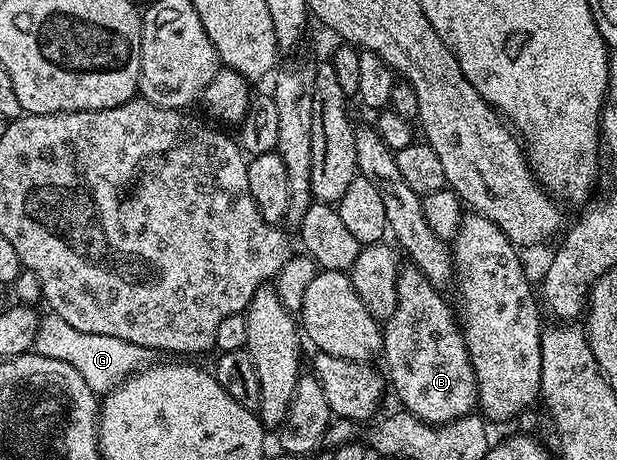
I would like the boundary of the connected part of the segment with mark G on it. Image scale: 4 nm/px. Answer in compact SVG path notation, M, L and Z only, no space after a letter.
M53 314L43 315L39 319L33 351L44 358L60 358L60 362L68 362L68 366L72 366L72 370L76 370L76 374L80 374L80 378L84 378L96 394L110 392L126 377L147 367L152 360L151 349L124 342L124 338L108 338L108 334L84 334L84 330L68 326L64 318Z

